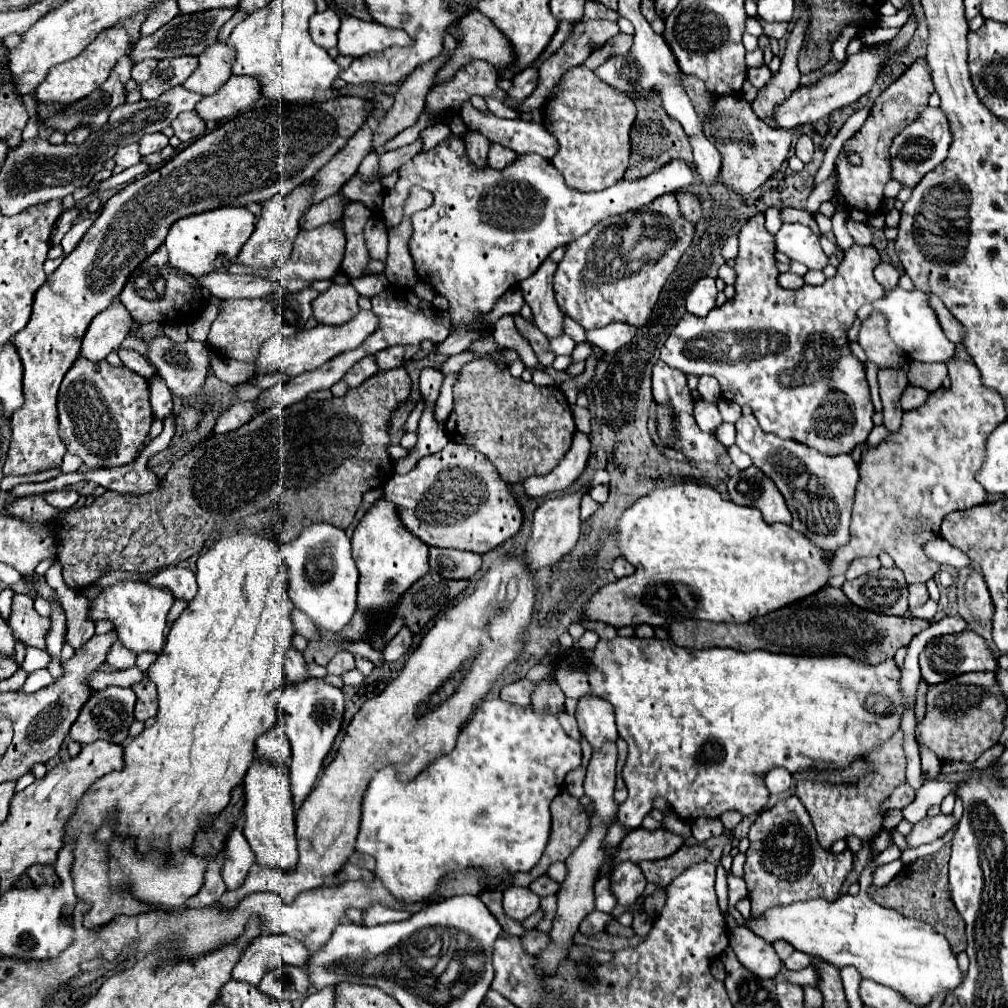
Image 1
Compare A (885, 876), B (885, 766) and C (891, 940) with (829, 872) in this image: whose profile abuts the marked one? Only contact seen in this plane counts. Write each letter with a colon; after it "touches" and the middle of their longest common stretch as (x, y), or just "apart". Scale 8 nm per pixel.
A: apart
B: touches (811, 822)
C: touches (796, 901)

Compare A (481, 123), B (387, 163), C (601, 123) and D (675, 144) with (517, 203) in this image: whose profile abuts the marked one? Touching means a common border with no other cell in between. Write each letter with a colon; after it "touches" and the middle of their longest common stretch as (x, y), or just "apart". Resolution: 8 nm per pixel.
A: touches (536, 153)
B: touches (408, 160)
C: touches (579, 189)
D: touches (660, 168)

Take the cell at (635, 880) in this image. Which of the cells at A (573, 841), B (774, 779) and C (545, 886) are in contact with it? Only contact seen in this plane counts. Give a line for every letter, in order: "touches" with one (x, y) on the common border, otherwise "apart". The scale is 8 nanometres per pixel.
A: apart
B: apart
C: apart

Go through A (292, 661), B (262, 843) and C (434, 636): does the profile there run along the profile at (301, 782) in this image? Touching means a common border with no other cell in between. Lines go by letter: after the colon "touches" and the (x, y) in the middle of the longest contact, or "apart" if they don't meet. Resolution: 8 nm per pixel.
A: touches (298, 680)
B: touches (291, 789)
C: touches (312, 788)

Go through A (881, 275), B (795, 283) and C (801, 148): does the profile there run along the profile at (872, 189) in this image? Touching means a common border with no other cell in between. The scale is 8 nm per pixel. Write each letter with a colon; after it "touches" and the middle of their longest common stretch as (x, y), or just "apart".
A: apart
B: apart
C: apart

